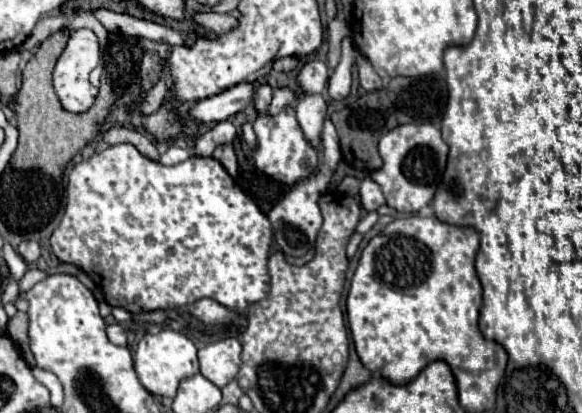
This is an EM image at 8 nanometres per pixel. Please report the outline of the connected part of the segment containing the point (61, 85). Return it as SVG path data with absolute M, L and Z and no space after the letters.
M77 30L71 34L67 48L63 50L63 54L57 60L55 72L53 72L53 84L55 84L55 92L63 104L65 110L71 112L85 112L95 96L97 96L97 88L89 84L89 72L97 66L99 62L99 44L95 36L77 36Z

